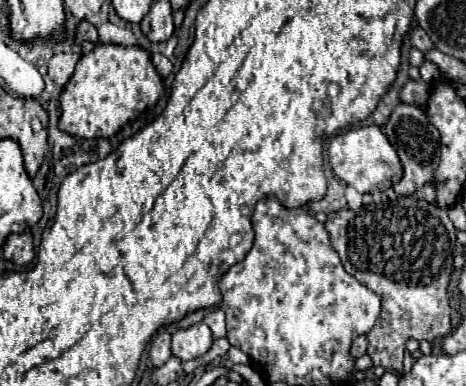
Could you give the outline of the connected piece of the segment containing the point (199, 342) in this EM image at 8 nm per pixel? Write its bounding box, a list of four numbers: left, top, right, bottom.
[171,322,213,362]

